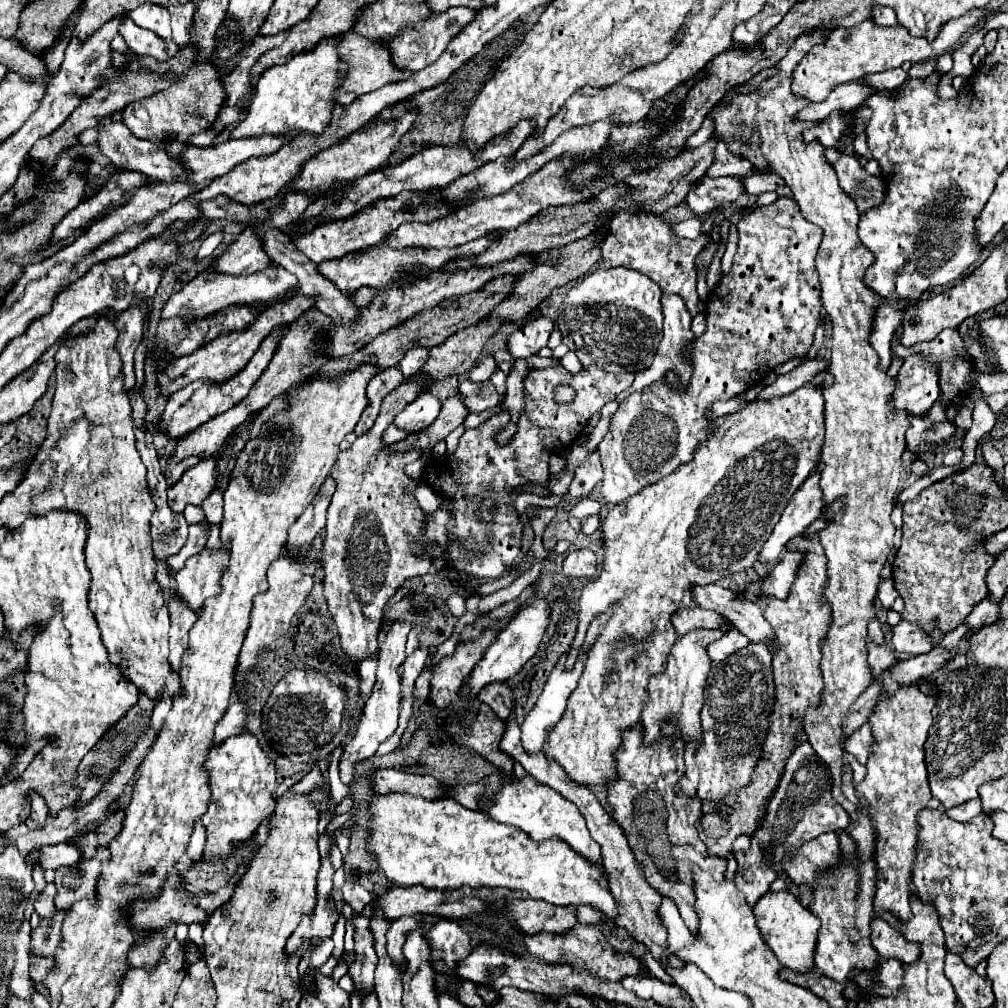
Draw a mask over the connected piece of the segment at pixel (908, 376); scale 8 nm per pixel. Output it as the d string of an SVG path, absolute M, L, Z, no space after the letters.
M907 359L897 375L897 387L889 399L889 407L893 409L901 409L907 415L923 415L931 409L931 405L937 401L939 391L937 391L937 373L933 371L933 367L921 363L919 359Z

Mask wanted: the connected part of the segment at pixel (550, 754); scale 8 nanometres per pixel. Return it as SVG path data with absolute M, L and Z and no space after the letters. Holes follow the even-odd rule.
M805 385L789 395L783 395L783 397L773 397L773 399L755 399L751 403L747 403L747 407L743 407L741 411L735 411L731 413L729 417L723 419L725 425L719 425L711 431L711 435L697 445L695 453L693 453L693 459L689 463L683 463L677 467L677 471L673 471L671 475L659 479L657 483L651 483L651 485L645 485L641 491L637 491L637 495L631 495L629 499L613 505L613 509L607 513L603 525L601 525L601 539L603 539L603 547L605 547L605 555L603 555L603 563L601 563L601 569L599 569L599 575L595 579L589 579L585 583L585 587L581 589L581 597L579 597L579 627L577 627L577 635L573 639L573 645L571 645L571 651L567 653L567 661L565 661L565 669L571 671L577 663L577 655L579 655L579 649L583 647L583 641L585 641L585 633L587 633L587 627L591 625L593 619L597 619L599 615L607 613L611 609L611 617L607 621L607 625L603 627L603 631L599 633L599 637L595 639L595 643L585 651L585 669L583 669L583 675L579 679L579 685L577 689L571 693L569 697L569 703L567 703L567 709L565 709L565 715L559 719L559 723L549 731L547 735L547 743L543 747L543 753L547 759L553 759L557 761L565 773L569 775L569 779L573 779L575 783L581 783L581 785L597 785L597 783L607 783L611 779L617 777L617 771L615 771L615 763L613 763L613 751L619 747L619 741L621 741L621 733L633 725L639 723L641 719L641 707L647 699L647 681L649 681L649 675L657 675L657 671L661 671L661 667L665 667L665 655L669 653L669 647L673 647L675 639L679 637L677 631L673 629L671 625L671 615L679 611L679 609L694 609L699 607L698 603L695 603L693 599L693 593L691 589L697 587L697 585L711 585L715 581L719 581L721 577L727 577L731 573L737 573L737 571L747 571L755 565L759 553L761 553L761 547L763 543L769 539L769 535L773 533L773 527L775 523L779 521L781 517L781 511L785 509L785 505L789 503L789 497L797 491L797 487L809 477L809 473L817 467L819 463L819 455L821 455L821 445L823 445L823 435L825 435L825 423L824 423L824 399L822 391L811 385ZM623 639L633 639L635 645L629 645L629 647L623 647L621 651L617 651L617 643L623 641Z

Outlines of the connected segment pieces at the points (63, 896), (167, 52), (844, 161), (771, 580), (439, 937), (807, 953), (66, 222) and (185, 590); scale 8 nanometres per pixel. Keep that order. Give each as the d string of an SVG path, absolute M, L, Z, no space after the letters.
M99 847L91 859L81 859L71 867L61 867L55 871L55 907L57 911L65 911L71 907L73 901L89 899L95 903L95 883L99 877L101 863L109 859L109 849Z
M125 17L119 25L119 35L125 39L127 47L135 51L137 55L149 55L155 57L157 61L169 61L171 57L177 55L179 47L175 41L165 41L153 31L145 31L133 23L133 19Z
M827 149L825 159L835 169L839 187L855 201L859 211L877 207L885 199L883 181L879 177L869 175L853 155L845 155L845 153L837 153L835 149Z
M783 551L783 559L775 565L771 575L749 585L747 591L743 593L743 597L755 599L755 597L775 595L777 599L785 599L785 595L789 595L789 587L797 575L797 567L801 565L801 559L803 559L801 553Z
M439 919L425 937L429 939L431 959L443 961L449 969L455 969L457 963L469 955L471 939L455 921Z
M769 891L769 895L763 895L761 901L757 901L757 905L753 907L753 913L755 913L755 925L761 931L767 949L773 951L773 955L783 967L797 973L813 971L819 919L807 907L803 907L793 893Z
M137 171L115 173L113 179L109 179L109 183L101 187L101 191L97 191L91 199L81 201L69 215L65 215L65 219L55 227L51 241L57 243L73 235L77 229L89 227L97 219L105 217L111 209L125 205L135 195L135 191L145 185L145 179L147 177Z
M219 547L217 551L203 549L201 553L193 555L183 569L177 571L175 581L179 587L179 595L191 609L201 611L201 605L207 597L217 595L221 573L229 563L229 549Z

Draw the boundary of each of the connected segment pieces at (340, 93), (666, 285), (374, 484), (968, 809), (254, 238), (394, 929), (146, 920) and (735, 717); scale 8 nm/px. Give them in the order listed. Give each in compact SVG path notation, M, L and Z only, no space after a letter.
M345 31L345 33L337 35L335 47L337 47L339 59L349 65L345 79L341 79L341 83L335 89L335 105L351 105L357 97L371 93L373 89L379 89L387 83L407 79L411 75L409 71L407 73L405 71L393 71L393 67L389 67L389 55L385 55L385 51L381 51L381 47L377 47L375 43L365 43L365 39L355 35L353 31Z
M617 215L617 219L613 219L607 229L599 267L625 267L647 275L661 287L663 293L681 295L689 315L695 317L699 313L699 295L695 289L695 257L707 241L707 237L679 239L671 233L671 225L655 215Z
M413 375L405 377L399 387L395 387L383 401L381 401L381 411L375 419L375 425L357 437L357 441L347 449L339 453L339 459L331 471L331 477L337 483L337 491L331 499L329 511L327 511L327 535L323 541L321 549L321 559L323 559L323 591L325 599L329 603L329 611L335 619L335 625L339 629L341 637L341 649L349 659L349 665L355 669L363 659L367 657L377 657L379 655L379 643L377 643L377 633L383 623L383 607L387 601L403 587L403 583L411 577L417 575L427 575L431 571L431 557L415 557L413 555L413 541L425 541L425 523L423 515L425 511L419 507L417 499L413 497L413 491L417 481L409 479L403 471L403 467L415 459L419 459L417 451L391 451L387 445L383 445L383 433L385 429L393 423L395 415L409 405L417 395L421 395L429 387L429 379Z
M973 799L973 801L967 801L963 805L957 805L953 809L947 811L947 815L953 819L953 821L971 821L975 815L979 815L983 809L981 809L981 799Z
M247 227L239 239L217 259L217 263L213 263L211 269L231 275L251 275L269 267L269 263L271 259L267 257L259 235L253 231L253 227Z
M399 917L391 923L389 931L387 931L387 945L389 945L389 957L399 965L403 967L405 965L405 959L403 959L403 943L405 943L405 935L407 931L411 931L413 927L419 927L423 925L421 919L417 917Z
M171 875L165 885L159 899L153 903L137 903L131 911L131 923L133 933L137 937L139 931L145 931L149 927L161 927L161 923L169 923L173 919L175 923L207 923L205 911L197 905L195 897L187 891L183 877Z
M749 643L747 647L729 655L729 659L711 667L703 691L701 709L701 741L685 745L685 779L677 791L697 795L701 799L721 801L727 793L749 783L753 765L761 755L761 743L767 731L767 715L773 707L773 671L771 655L765 643Z

